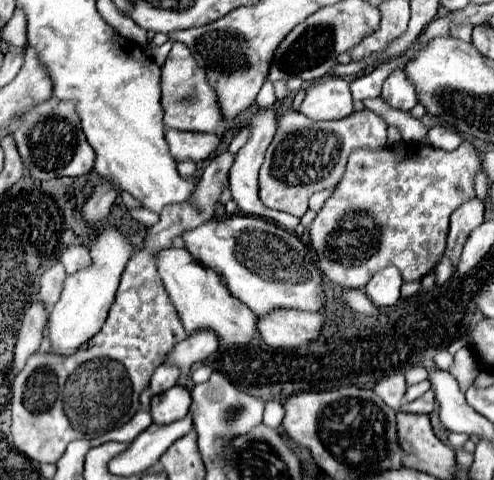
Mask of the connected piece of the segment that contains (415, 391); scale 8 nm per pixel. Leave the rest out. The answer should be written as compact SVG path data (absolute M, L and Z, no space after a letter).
M424 380L424 382L420 382L420 384L414 384L414 386L408 386L408 392L404 394L404 400L416 400L416 398L420 398L426 390L430 388L430 382L428 380Z

